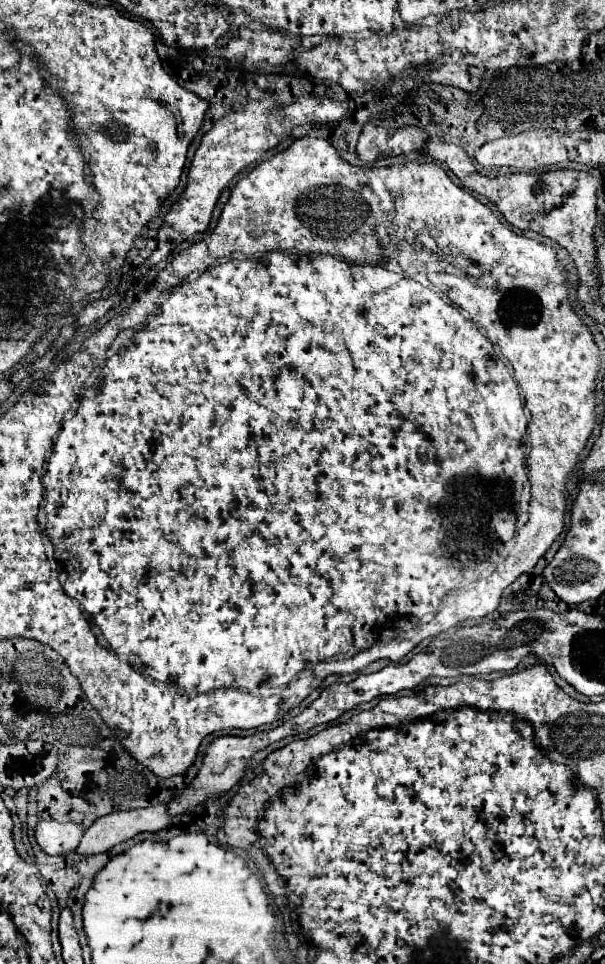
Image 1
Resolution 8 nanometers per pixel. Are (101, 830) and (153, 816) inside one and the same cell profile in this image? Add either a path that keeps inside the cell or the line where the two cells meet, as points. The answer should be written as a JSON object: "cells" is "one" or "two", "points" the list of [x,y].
{"cells":"one","points":[[127,823]]}

